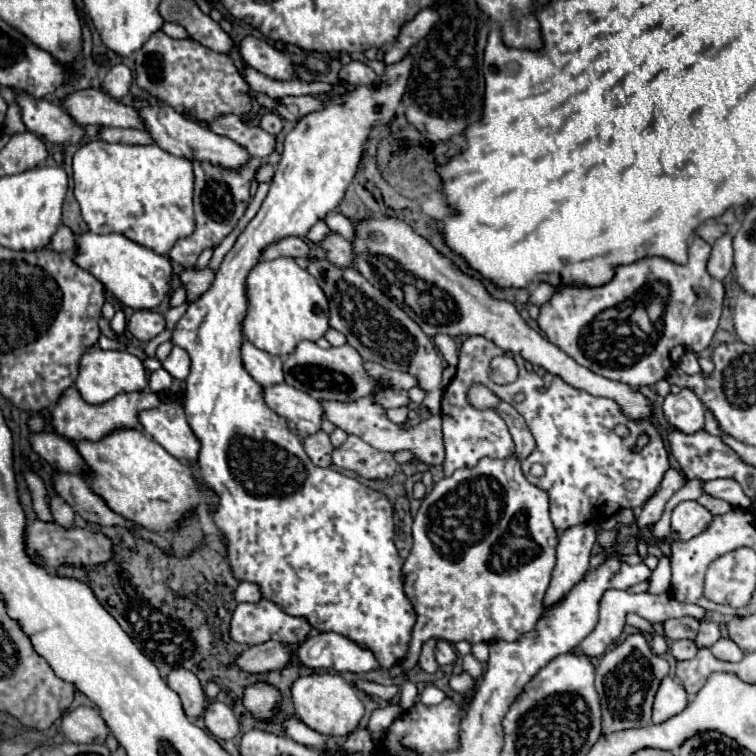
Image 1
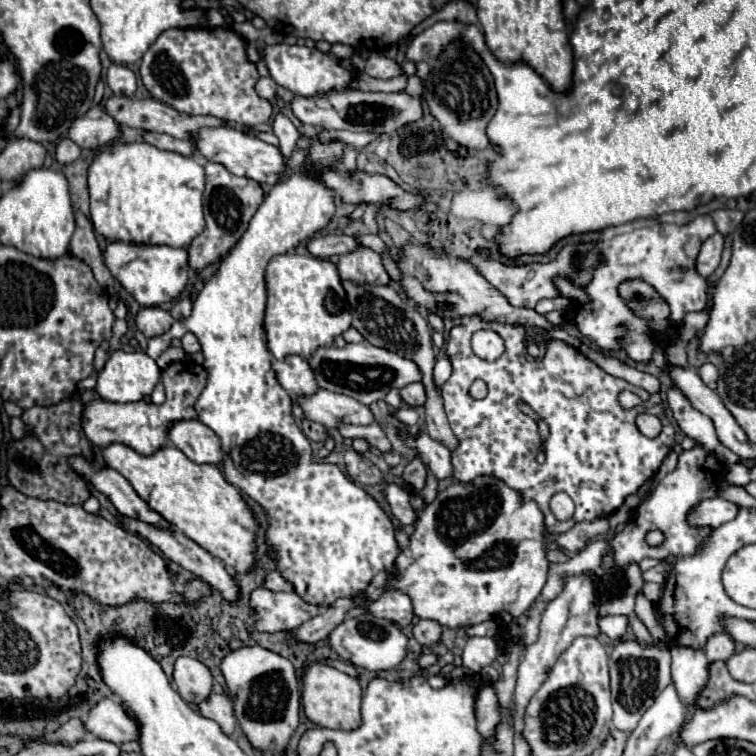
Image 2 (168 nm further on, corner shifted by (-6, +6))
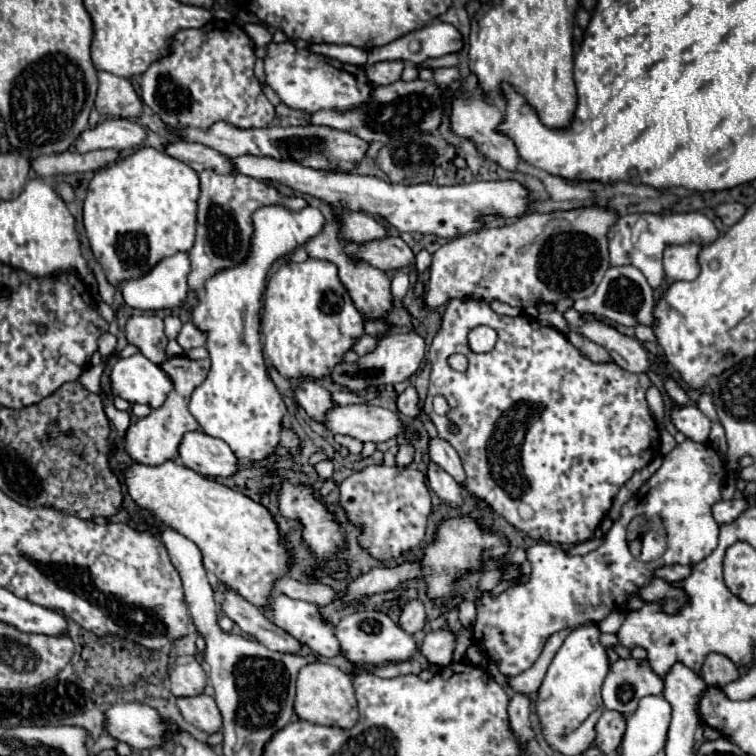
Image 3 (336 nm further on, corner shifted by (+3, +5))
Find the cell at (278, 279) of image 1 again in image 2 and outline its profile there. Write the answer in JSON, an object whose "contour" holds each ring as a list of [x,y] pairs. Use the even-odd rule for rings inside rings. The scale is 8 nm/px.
{"contour":[[[296,252],[278,254],[266,266],[266,290],[266,346],[278,360],[288,354],[306,358],[310,356],[310,352],[314,352],[314,348],[332,346],[334,336],[350,328],[350,308],[346,302],[346,292],[340,284],[336,264],[328,260]]]}

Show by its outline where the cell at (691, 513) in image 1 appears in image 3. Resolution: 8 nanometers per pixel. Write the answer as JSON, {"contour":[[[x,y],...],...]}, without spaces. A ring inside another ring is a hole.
{"contour":[[[731,499],[731,501],[719,501],[719,503],[715,503],[713,505],[713,517],[715,517],[715,521],[719,523],[719,525],[723,525],[723,523],[731,523],[731,521],[735,521],[745,509],[749,507],[749,503],[747,503],[747,499]]]}

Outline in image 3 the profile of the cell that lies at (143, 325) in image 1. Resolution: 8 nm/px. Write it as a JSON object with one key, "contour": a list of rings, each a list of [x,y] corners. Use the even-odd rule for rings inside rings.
{"contour":[[[151,313],[133,315],[125,325],[125,337],[127,343],[135,345],[149,361],[161,365],[167,359],[165,357],[167,337],[163,331],[163,321],[157,315]]]}

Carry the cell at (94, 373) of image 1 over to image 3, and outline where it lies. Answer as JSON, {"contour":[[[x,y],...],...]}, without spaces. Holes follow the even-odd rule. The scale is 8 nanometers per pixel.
{"contour":[[[141,353],[127,359],[117,359],[111,365],[111,393],[133,403],[149,405],[157,409],[165,403],[173,383],[169,375]]]}

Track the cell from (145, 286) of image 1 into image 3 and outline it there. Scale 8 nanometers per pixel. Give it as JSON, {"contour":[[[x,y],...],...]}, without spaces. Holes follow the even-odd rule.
{"contour":[[[175,253],[173,257],[165,257],[159,265],[155,265],[151,269],[151,273],[147,273],[145,277],[137,279],[137,281],[125,281],[121,283],[121,291],[125,297],[125,303],[129,307],[135,307],[139,311],[157,311],[157,309],[173,309],[179,307],[185,299],[187,299],[187,275],[191,271],[191,263],[189,263],[189,255],[187,253]]]}

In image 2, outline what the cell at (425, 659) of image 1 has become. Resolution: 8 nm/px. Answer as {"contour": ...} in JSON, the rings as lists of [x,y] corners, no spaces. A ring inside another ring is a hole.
{"contour":[[[420,620],[414,626],[414,638],[426,648],[434,648],[442,638],[442,626],[434,620]]]}

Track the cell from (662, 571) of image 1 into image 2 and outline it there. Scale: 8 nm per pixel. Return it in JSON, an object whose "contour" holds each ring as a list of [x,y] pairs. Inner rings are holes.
{"contour":[[[622,594],[622,596],[614,598],[608,604],[602,604],[600,614],[624,614],[624,616],[630,616],[632,610],[634,610],[634,604],[636,604],[636,596]]]}

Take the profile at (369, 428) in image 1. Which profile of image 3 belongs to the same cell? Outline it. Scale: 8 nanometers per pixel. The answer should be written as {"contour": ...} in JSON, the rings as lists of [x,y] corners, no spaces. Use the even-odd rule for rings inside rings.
{"contour":[[[429,463],[427,479],[429,479],[429,487],[437,493],[437,497],[443,503],[447,503],[449,507],[461,507],[463,505],[461,485],[457,481],[453,481],[453,477],[449,477],[449,473],[445,473],[439,465]]]}

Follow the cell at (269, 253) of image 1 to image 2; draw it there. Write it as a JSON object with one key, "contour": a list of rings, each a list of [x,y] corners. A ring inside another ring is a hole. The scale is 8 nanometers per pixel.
{"contour":[[[316,234],[314,238],[308,240],[308,252],[316,258],[330,258],[336,254],[346,254],[352,252],[358,244],[352,236],[336,236],[336,234]]]}

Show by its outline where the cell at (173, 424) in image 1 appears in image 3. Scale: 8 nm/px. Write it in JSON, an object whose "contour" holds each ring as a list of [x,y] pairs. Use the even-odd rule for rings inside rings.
{"contour":[[[201,431],[183,437],[179,457],[185,467],[205,477],[233,477],[239,469],[239,461],[229,445]]]}

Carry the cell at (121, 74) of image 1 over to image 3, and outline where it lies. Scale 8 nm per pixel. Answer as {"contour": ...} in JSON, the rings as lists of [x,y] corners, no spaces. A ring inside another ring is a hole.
{"contour":[[[99,71],[99,91],[95,107],[99,113],[121,119],[133,119],[143,113],[141,99],[135,93],[133,85],[127,79],[105,71]]]}

